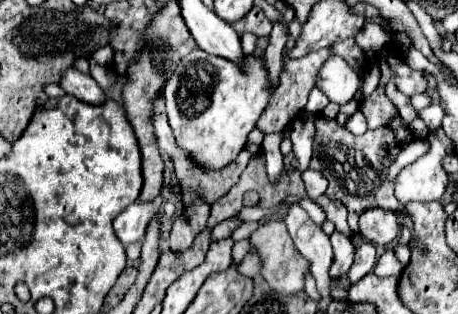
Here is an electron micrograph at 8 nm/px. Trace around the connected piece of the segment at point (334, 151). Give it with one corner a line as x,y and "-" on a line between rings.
323,115
315,117
315,139
313,139
313,159
309,163
311,169
321,171
329,187
325,195
329,199
337,199
347,207
349,227
357,233
357,215
361,215
367,207
383,207
401,211
401,203
393,195
395,183
387,181
387,169
399,153
399,141
389,127
379,127
375,131
367,129
361,137
351,135
343,129
335,119
327,119

